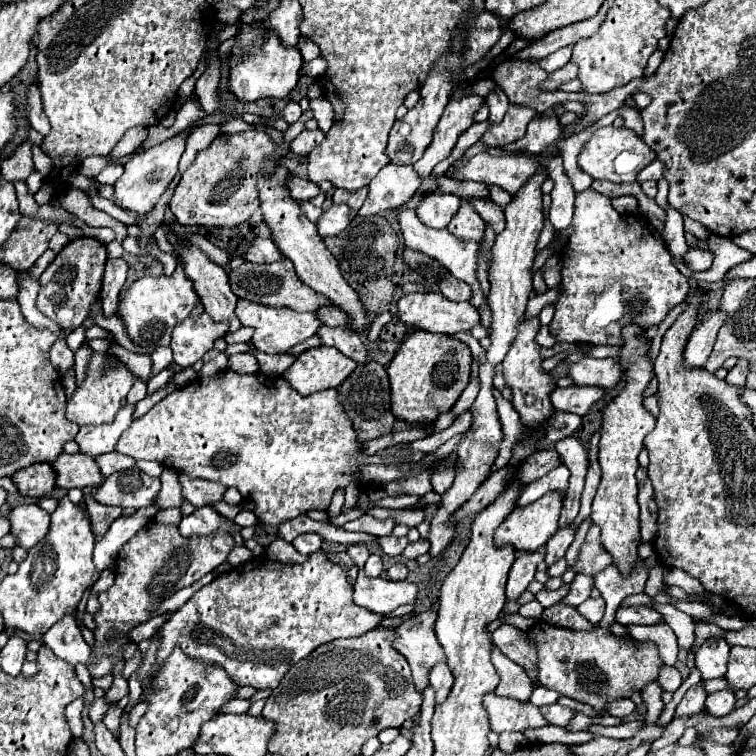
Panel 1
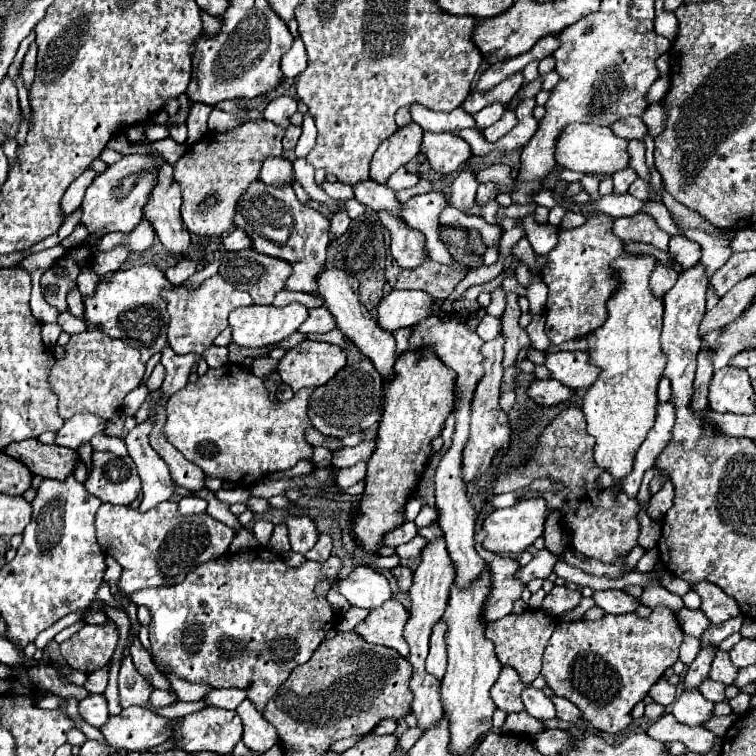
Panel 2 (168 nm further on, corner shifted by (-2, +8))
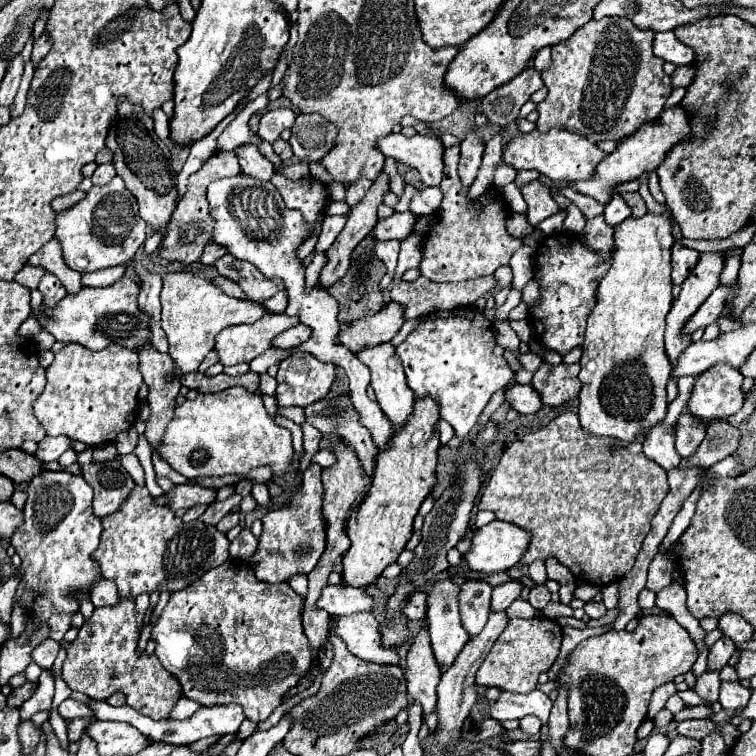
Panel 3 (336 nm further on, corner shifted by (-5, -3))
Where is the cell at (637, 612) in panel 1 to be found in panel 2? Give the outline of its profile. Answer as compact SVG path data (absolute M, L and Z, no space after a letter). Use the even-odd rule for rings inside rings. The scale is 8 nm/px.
M622 590L594 592L592 598L594 598L596 606L604 610L604 614L626 614L626 612L634 612L640 606L636 598L628 596Z

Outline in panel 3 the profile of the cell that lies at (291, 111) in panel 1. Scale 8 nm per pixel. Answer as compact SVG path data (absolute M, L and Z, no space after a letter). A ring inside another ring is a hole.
M273 109L267 111L259 121L259 137L263 137L269 143L275 143L283 129L289 129L295 123L295 113L291 109Z

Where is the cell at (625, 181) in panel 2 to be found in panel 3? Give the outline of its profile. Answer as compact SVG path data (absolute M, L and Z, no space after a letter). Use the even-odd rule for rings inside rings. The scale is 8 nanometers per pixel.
M615 193L615 195L611 197L611 201L607 203L603 215L605 215L605 221L607 221L609 225L617 227L621 221L625 221L627 217L631 217L631 209L629 209L627 203L621 199L621 195Z

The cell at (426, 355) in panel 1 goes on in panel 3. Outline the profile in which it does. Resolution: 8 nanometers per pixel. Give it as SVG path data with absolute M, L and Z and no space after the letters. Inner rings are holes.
M415 397L415 407L411 413L411 419L403 423L403 427L395 427L395 435L391 437L391 447L387 451L379 453L375 473L371 479L371 487L363 499L352 511L347 523L347 537L351 539L349 551L343 555L343 585L351 587L367 587L377 581L377 577L383 573L383 569L397 561L399 553L405 549L407 541L411 539L413 533L413 519L423 503L423 499L431 493L435 487L435 467L437 467L437 451L441 447L439 443L439 431L437 431L437 421L439 421L439 403L431 397Z

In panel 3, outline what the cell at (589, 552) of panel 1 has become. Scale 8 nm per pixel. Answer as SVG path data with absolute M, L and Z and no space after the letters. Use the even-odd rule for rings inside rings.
M567 411L551 419L541 431L529 433L507 447L499 465L491 473L479 501L479 509L489 509L497 515L497 519L527 527L527 531L531 531L531 547L523 555L521 563L529 565L535 559L545 561L549 555L553 555L583 583L605 587L619 581L623 575L627 575L627 571L631 571L637 553L641 551L641 543L649 533L651 519L669 491L667 471L649 461L641 451L643 437L645 435L641 433L635 443L615 447L614 439L585 433L579 417Z

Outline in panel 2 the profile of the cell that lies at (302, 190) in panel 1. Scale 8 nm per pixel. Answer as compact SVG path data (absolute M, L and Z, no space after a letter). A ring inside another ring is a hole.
M268 156L262 162L260 168L260 180L264 184L292 184L294 172L292 172L292 162L288 162L282 156Z

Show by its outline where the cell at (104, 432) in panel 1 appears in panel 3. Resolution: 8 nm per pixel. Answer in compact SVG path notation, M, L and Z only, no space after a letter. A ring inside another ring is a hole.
M59 435L59 437L47 437L39 443L39 449L35 453L35 457L39 457L43 463L49 461L57 461L69 447L73 447L73 441L67 435Z

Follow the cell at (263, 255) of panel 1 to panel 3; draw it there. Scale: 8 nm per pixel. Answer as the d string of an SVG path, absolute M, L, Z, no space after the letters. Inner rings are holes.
M209 243L207 249L203 251L203 257L201 257L199 261L203 261L205 265L213 265L213 263L215 263L217 259L221 259L225 253L229 253L227 247L219 247L217 243Z

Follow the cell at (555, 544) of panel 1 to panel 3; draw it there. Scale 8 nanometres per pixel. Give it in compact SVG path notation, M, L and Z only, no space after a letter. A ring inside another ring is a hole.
M517 579L497 585L491 597L491 611L505 611L515 599L521 597L521 591L523 591L523 583Z

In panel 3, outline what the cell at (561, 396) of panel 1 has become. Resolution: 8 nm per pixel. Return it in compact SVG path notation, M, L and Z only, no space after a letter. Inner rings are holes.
M515 385L515 387L509 387L505 391L505 397L511 403L511 407L515 411L519 411L521 415L537 413L539 409L543 409L543 401L539 399L539 393L531 385Z

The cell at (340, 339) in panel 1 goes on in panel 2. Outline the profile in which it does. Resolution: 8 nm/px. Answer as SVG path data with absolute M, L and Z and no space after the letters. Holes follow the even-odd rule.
M320 306L320 308L310 308L308 310L308 318L304 320L304 324L300 324L298 332L308 334L308 332L330 332L336 328L336 320L334 316L328 312L328 308Z

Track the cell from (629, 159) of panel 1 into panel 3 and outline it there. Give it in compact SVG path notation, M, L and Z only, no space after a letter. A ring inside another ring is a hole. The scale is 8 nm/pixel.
M551 129L549 133L533 131L533 133L511 139L507 149L503 151L503 161L513 165L515 169L535 169L553 181L575 183L575 181L593 179L597 165L605 159L605 155L607 153L603 149L599 149L595 143L581 137L579 133Z

